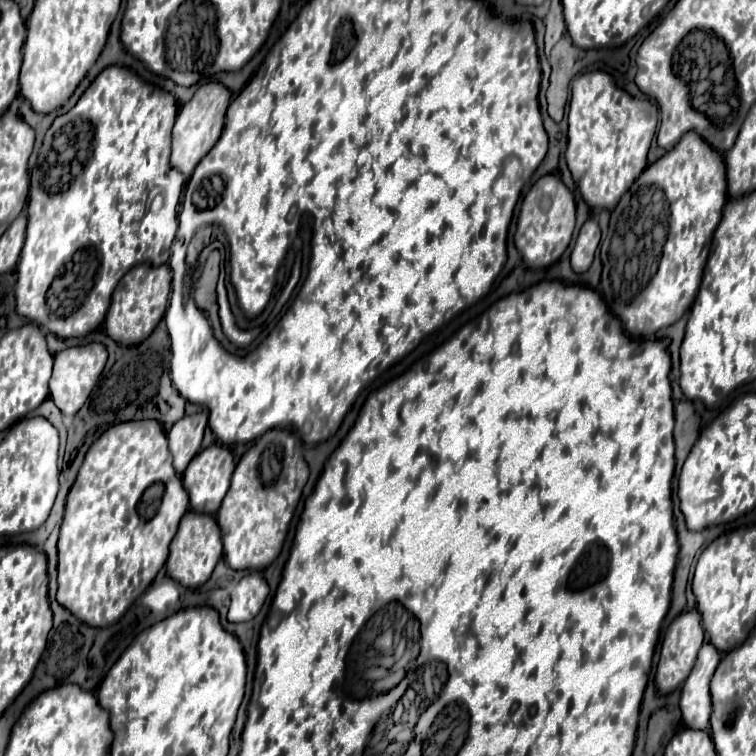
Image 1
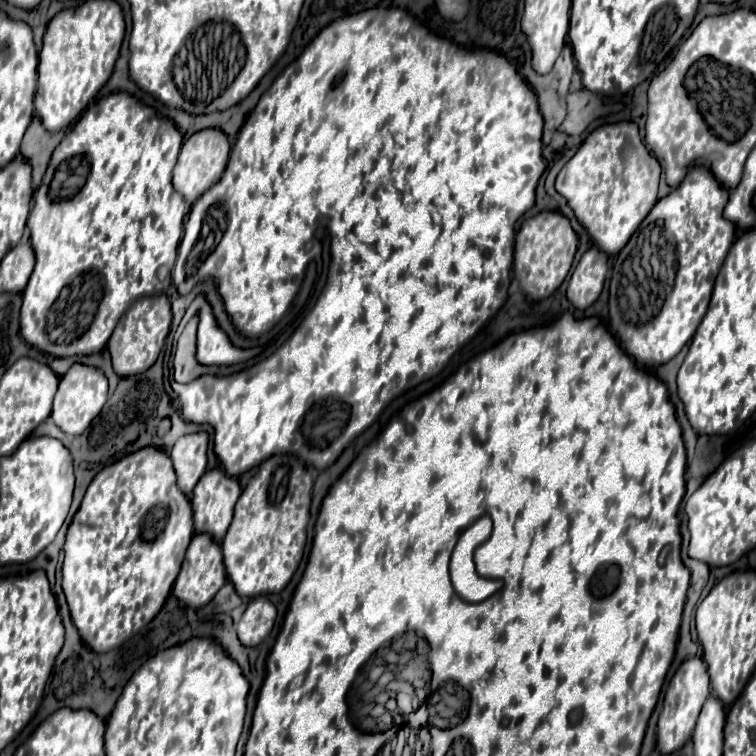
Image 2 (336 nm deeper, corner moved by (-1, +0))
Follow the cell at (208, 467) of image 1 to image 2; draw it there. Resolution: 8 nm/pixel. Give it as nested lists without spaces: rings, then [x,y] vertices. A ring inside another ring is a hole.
[[[220,469],[206,471],[192,495],[196,533],[208,533],[216,543],[222,543],[240,493],[242,487],[234,477]]]

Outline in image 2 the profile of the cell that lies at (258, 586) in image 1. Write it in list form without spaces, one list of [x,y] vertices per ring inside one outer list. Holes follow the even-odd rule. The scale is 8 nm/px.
[[[266,597],[252,599],[238,623],[240,643],[244,647],[260,645],[272,631],[274,621],[276,621],[276,607]]]

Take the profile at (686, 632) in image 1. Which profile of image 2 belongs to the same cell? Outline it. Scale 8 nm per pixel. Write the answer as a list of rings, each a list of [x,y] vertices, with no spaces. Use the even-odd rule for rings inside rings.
[[[692,657],[692,659],[684,661],[678,667],[678,671],[674,673],[674,677],[668,685],[668,691],[664,695],[662,713],[660,713],[660,719],[658,719],[656,747],[662,755],[672,755],[680,747],[684,747],[684,743],[692,737],[696,719],[698,719],[700,709],[702,709],[702,705],[706,703],[708,697],[710,697],[710,679],[708,679],[704,661],[700,657]]]

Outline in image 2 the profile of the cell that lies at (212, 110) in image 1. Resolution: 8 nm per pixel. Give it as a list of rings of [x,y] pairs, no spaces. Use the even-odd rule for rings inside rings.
[[[204,129],[184,139],[178,163],[174,167],[172,183],[176,191],[192,205],[204,191],[208,191],[208,187],[212,187],[212,183],[216,183],[216,179],[220,179],[228,163],[228,153],[230,153],[230,141],[220,129]]]

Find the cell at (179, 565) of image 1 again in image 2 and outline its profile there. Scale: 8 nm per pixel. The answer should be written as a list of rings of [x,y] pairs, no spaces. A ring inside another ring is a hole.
[[[206,533],[194,535],[194,539],[192,539],[188,551],[186,551],[186,559],[184,559],[182,571],[180,571],[180,575],[178,575],[176,583],[174,583],[172,593],[182,603],[188,603],[188,607],[198,609],[198,607],[204,607],[206,603],[210,603],[224,583],[226,583],[226,569],[224,569],[224,563],[222,563],[220,545]]]

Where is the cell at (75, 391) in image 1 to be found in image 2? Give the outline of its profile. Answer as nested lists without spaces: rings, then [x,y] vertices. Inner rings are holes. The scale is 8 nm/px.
[[[74,363],[66,375],[60,377],[60,387],[54,397],[54,409],[52,419],[54,423],[68,435],[82,435],[92,419],[102,411],[104,403],[108,399],[108,379],[100,369]]]

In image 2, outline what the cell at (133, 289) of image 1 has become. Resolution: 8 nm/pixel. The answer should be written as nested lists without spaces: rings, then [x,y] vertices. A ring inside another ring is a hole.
[[[166,295],[142,297],[136,303],[132,303],[132,307],[118,321],[108,341],[108,351],[112,357],[114,371],[120,377],[130,377],[130,375],[140,375],[148,367],[152,367],[152,363],[158,359],[164,347],[164,339],[170,331],[170,323],[172,323],[172,311],[170,311],[170,303]]]

